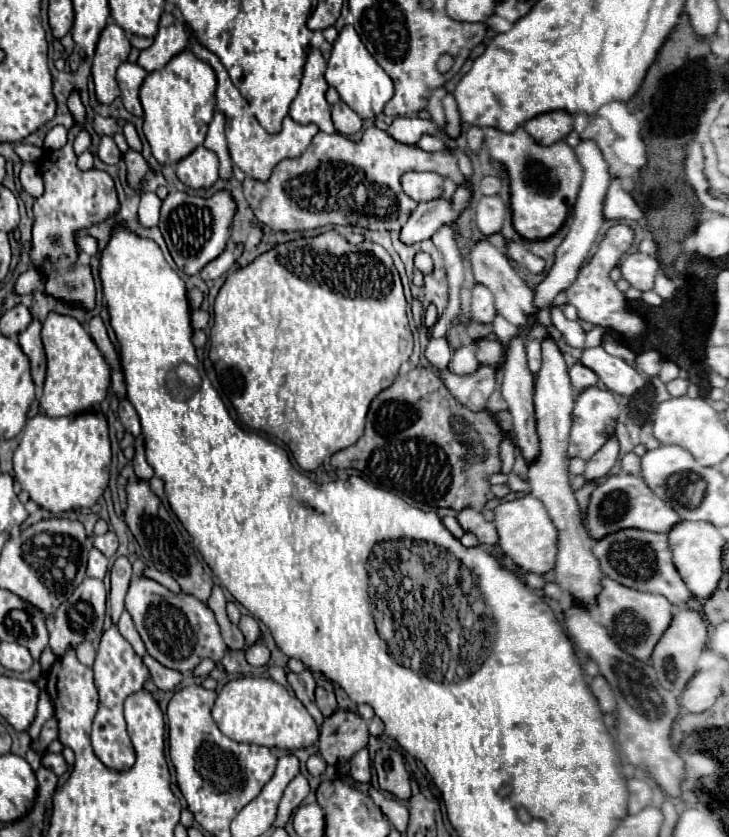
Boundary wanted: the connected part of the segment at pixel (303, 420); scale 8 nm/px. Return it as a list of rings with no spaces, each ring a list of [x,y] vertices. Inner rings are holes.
[[[334,230],[324,232],[316,238],[298,238],[298,240],[286,242],[286,244],[278,244],[272,250],[258,256],[252,264],[230,272],[214,302],[214,326],[210,330],[208,356],[216,368],[224,394],[228,396],[228,400],[236,408],[238,418],[246,426],[250,426],[252,430],[262,430],[262,432],[282,440],[290,448],[298,466],[306,472],[316,470],[326,458],[330,458],[338,450],[344,450],[344,448],[352,446],[354,442],[358,442],[358,438],[362,436],[362,430],[364,430],[364,420],[366,420],[370,402],[394,382],[394,378],[400,370],[400,364],[404,360],[408,360],[410,354],[412,354],[412,330],[408,326],[406,298],[402,292],[402,282],[400,282],[398,270],[394,268],[390,254],[380,244],[374,244],[368,240],[352,246]]]

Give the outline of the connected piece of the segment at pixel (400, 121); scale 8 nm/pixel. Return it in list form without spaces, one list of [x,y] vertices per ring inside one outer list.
[[[398,116],[390,128],[388,134],[402,142],[402,144],[418,144],[418,140],[422,138],[422,134],[430,134],[430,136],[440,136],[440,130],[436,128],[436,124],[432,120],[422,120],[418,116]]]

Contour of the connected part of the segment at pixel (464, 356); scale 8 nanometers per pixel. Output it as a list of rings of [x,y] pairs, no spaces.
[[[472,342],[472,344],[464,346],[464,348],[458,348],[454,352],[452,360],[450,360],[450,370],[454,374],[460,374],[460,376],[476,372],[478,366],[480,366],[480,362],[476,360],[476,348],[478,348],[478,342]]]

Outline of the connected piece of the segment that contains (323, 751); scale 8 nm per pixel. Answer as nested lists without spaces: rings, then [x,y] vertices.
[[[336,710],[330,718],[324,720],[320,728],[318,754],[324,758],[328,766],[334,766],[340,760],[352,758],[366,744],[368,744],[366,722],[358,714]]]

